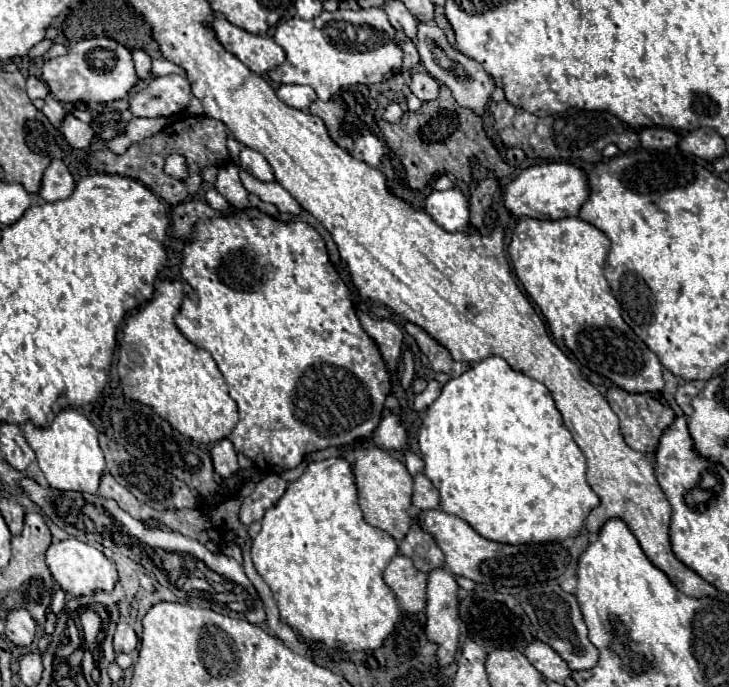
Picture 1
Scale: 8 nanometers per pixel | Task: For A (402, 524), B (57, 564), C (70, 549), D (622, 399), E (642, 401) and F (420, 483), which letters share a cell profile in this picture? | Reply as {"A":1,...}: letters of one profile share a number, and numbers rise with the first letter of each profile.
{"A":1,"B":2,"C":2,"D":3,"E":3,"F":4}

